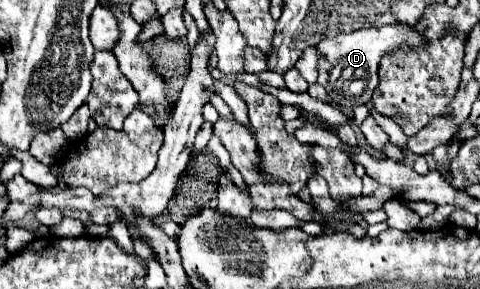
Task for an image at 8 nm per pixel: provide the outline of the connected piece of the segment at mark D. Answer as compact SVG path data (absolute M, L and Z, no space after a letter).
M402 23L384 25L380 29L358 29L352 33L340 33L334 39L322 39L316 45L318 83L334 99L334 103L338 103L342 107L366 105L372 99L372 93L378 85L378 61L380 61L380 57L402 43L406 43L408 47L420 49L424 45L424 41L426 39L422 35L418 35L408 25L402 25Z

